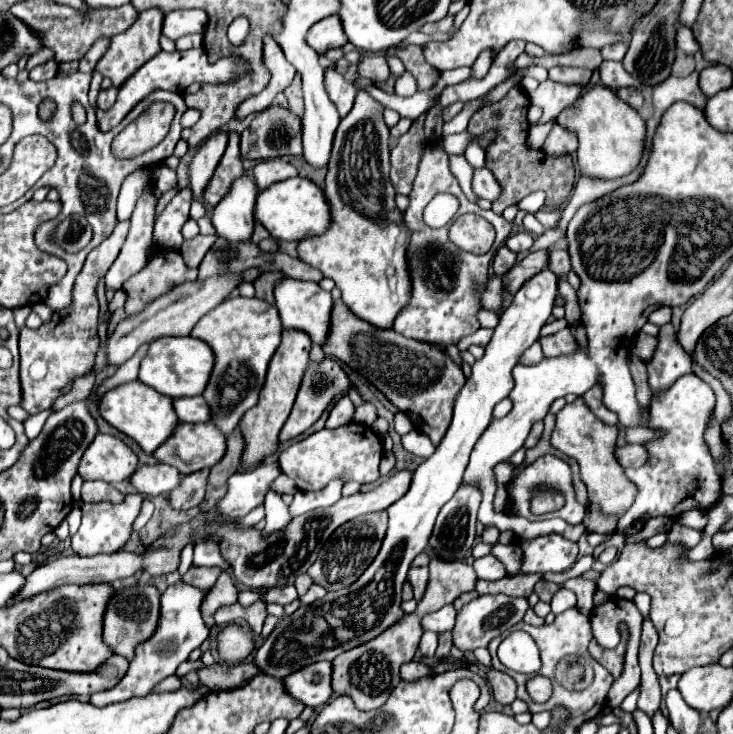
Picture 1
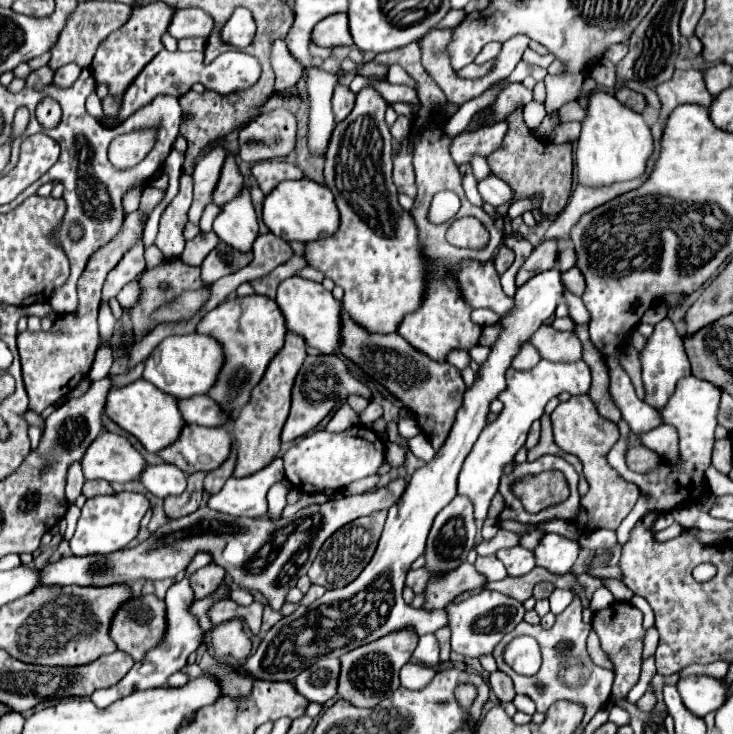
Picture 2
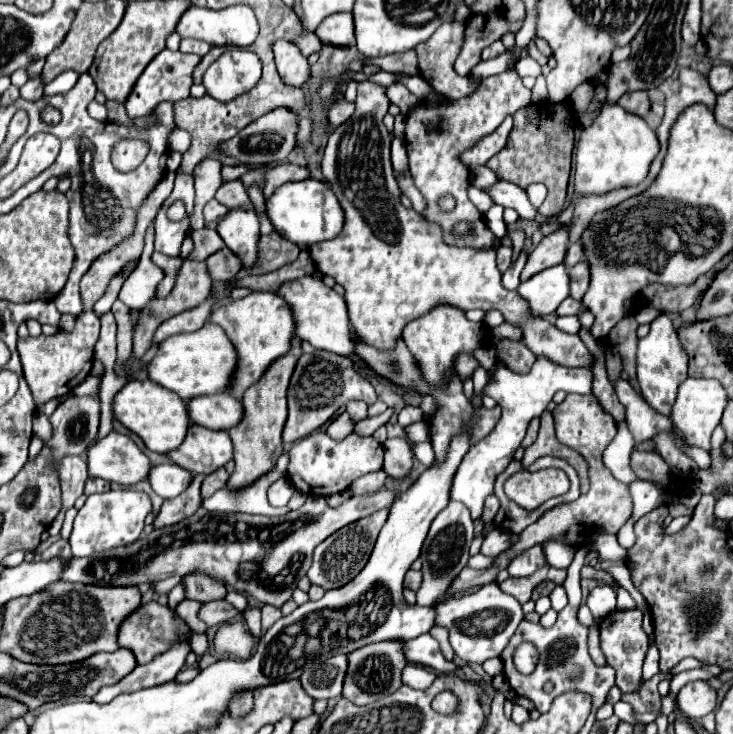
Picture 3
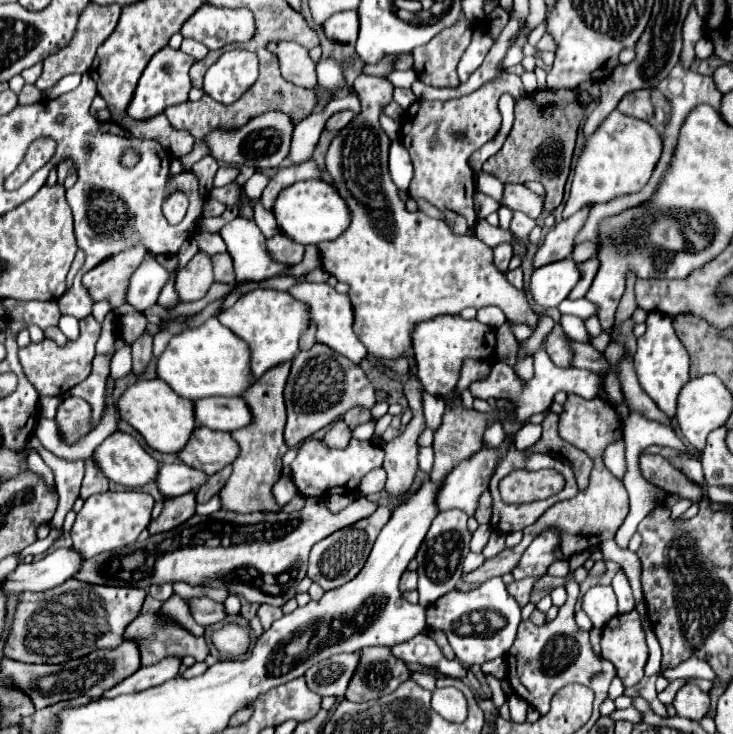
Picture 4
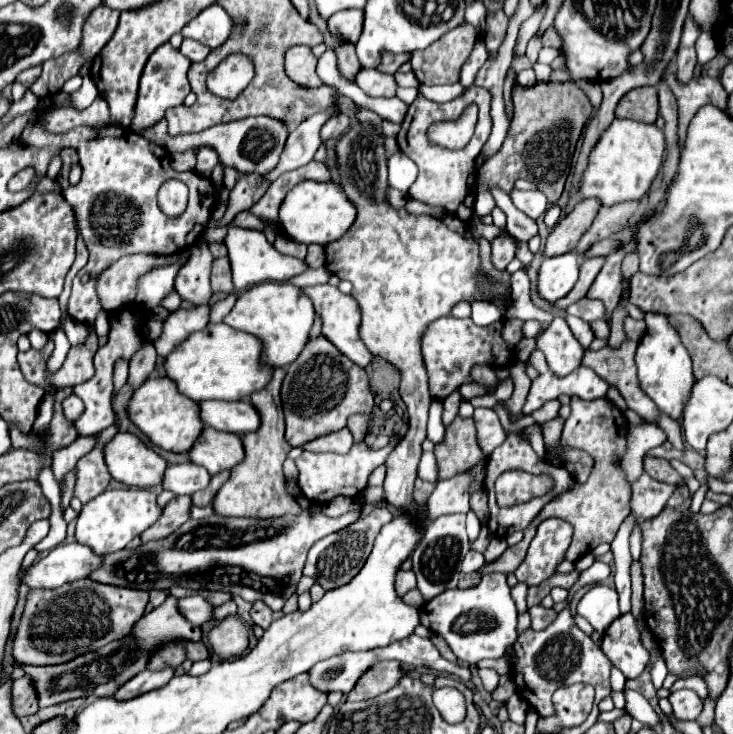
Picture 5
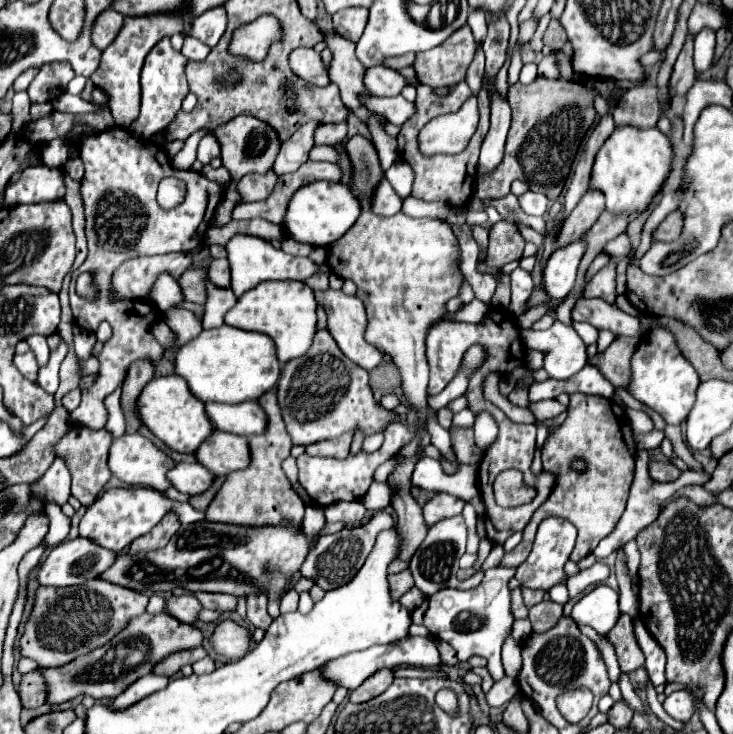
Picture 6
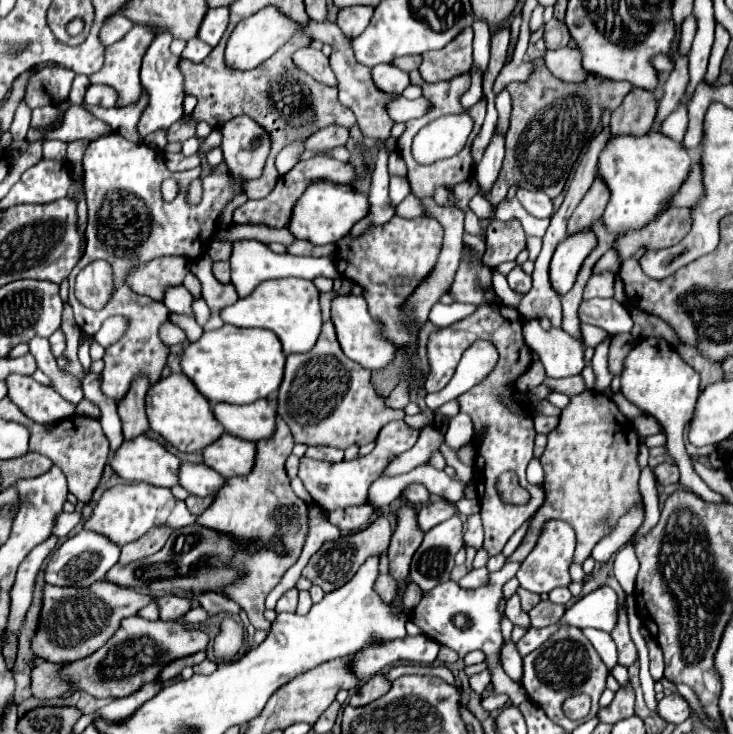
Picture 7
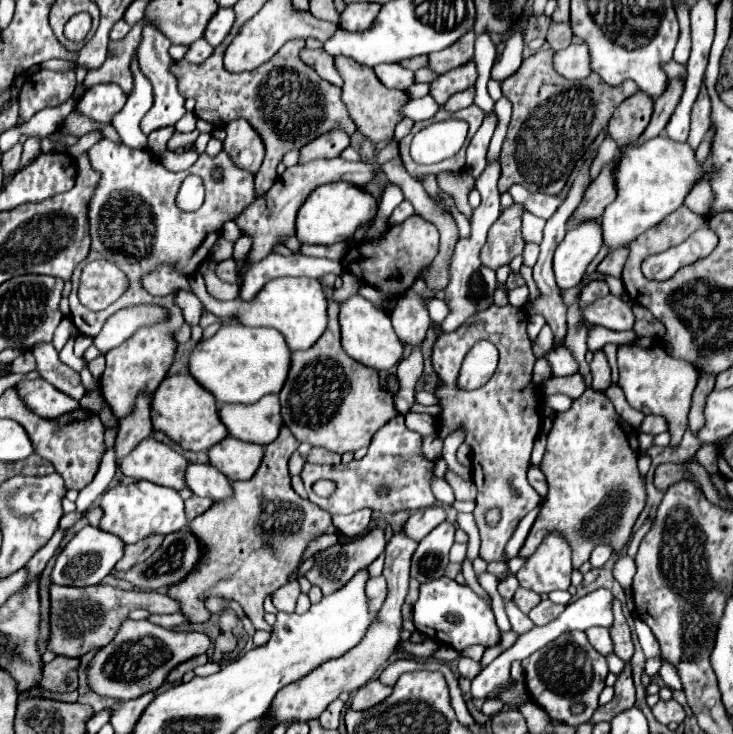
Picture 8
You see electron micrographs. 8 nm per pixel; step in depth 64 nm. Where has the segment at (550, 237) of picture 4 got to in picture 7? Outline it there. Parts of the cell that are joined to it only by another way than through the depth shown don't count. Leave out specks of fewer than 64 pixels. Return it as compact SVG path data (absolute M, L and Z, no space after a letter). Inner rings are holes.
M596 178L592 188L586 192L584 200L578 204L576 212L570 216L568 234L592 228L592 224L602 218L602 212L604 212L608 200L610 200L610 192L608 192L606 182L602 178Z

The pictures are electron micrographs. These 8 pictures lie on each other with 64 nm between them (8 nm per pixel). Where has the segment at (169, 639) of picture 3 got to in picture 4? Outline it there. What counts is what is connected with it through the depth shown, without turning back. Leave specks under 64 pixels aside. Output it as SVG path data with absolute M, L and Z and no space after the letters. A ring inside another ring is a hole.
M140 614L126 632L126 638L134 638L140 644L142 666L152 666L164 658L184 658L192 656L196 660L206 660L208 644L204 638L196 638L180 626L168 624L158 614Z

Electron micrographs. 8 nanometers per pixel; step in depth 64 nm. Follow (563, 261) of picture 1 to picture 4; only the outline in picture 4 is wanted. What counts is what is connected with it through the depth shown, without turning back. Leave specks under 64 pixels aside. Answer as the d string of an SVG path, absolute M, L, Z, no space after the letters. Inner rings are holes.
M582 242L582 244L576 244L576 248L574 248L574 252L572 252L572 258L576 260L576 262L584 262L584 260L590 260L590 258L594 258L596 254L598 254L598 248L600 248L600 244L596 242Z

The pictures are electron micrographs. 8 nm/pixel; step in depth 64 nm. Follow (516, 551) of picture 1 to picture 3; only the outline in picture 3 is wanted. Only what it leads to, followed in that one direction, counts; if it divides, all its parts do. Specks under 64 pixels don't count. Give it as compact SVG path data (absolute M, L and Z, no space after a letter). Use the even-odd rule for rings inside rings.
M536 544L536 546L528 548L526 552L522 552L520 556L516 556L516 560L512 560L512 564L508 566L508 572L514 578L524 578L524 576L530 576L544 566L546 566L544 546Z

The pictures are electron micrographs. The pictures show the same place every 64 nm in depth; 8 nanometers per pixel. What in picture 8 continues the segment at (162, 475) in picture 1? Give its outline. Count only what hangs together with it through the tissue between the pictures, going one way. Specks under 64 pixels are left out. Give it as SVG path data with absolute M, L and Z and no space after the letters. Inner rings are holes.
M192 464L188 466L188 488L200 496L214 502L232 498L232 482L210 464Z

